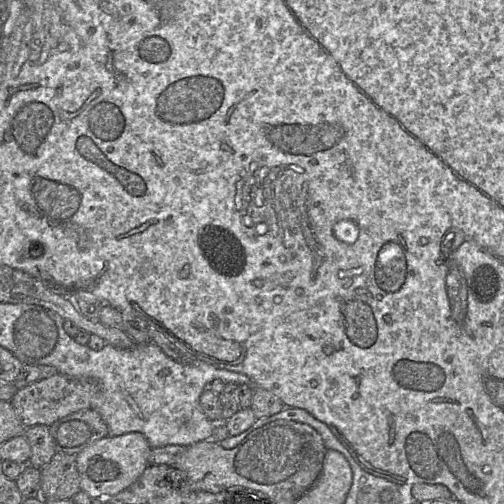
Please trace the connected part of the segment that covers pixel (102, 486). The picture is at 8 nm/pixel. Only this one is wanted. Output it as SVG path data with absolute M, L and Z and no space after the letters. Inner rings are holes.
M140 432L107 436L76 455L81 490L93 498L110 498L133 484L150 465L151 446Z

